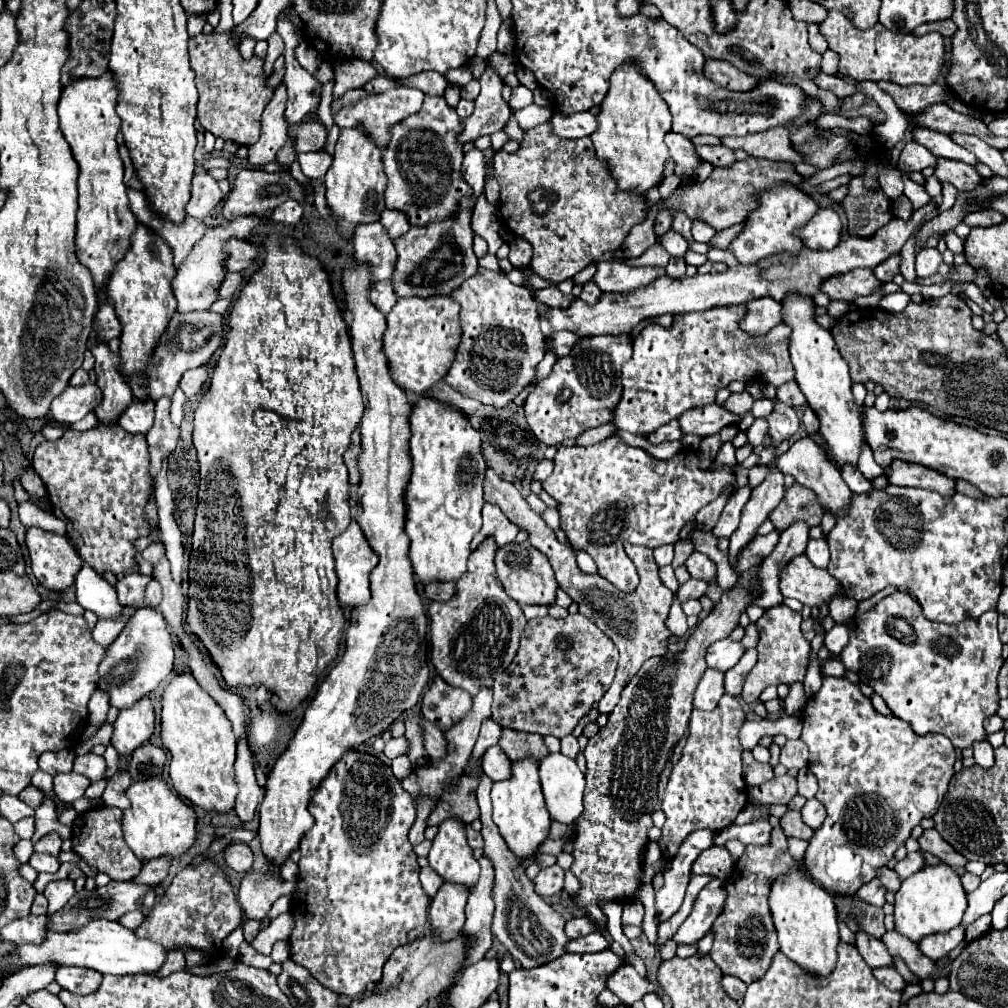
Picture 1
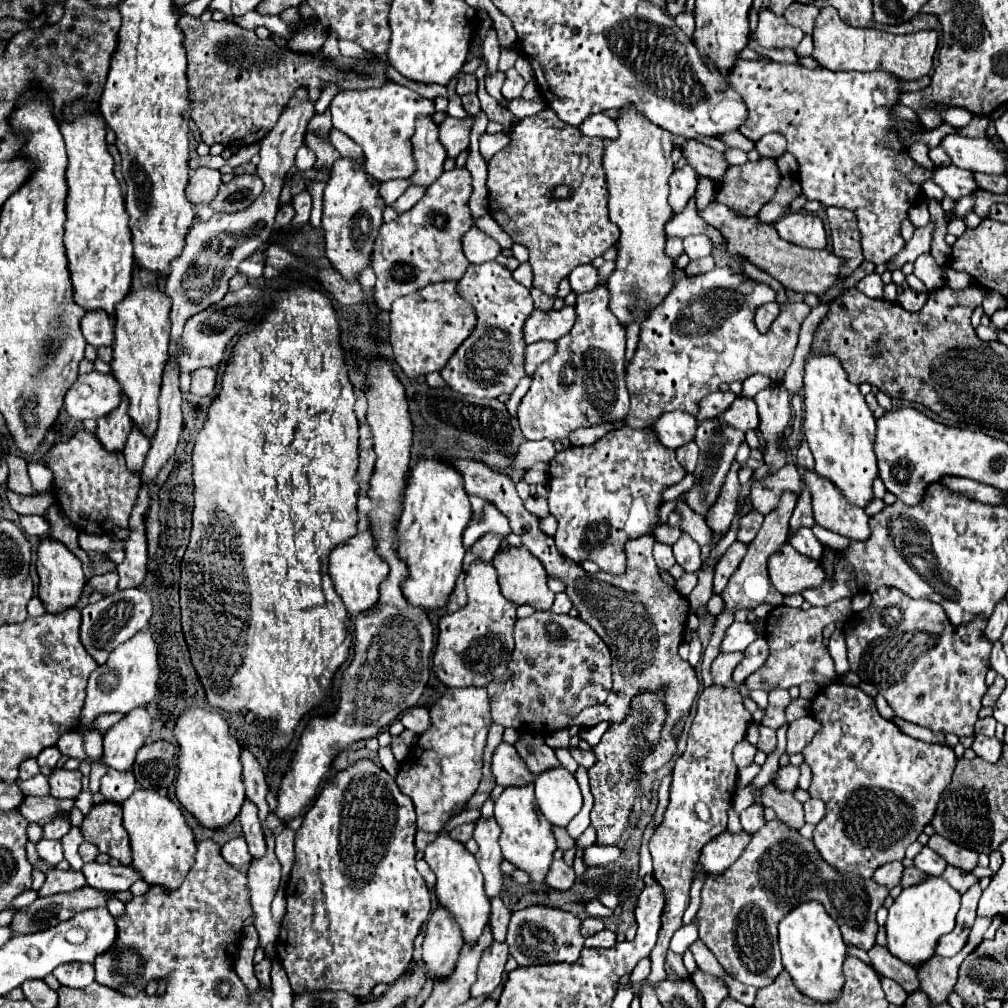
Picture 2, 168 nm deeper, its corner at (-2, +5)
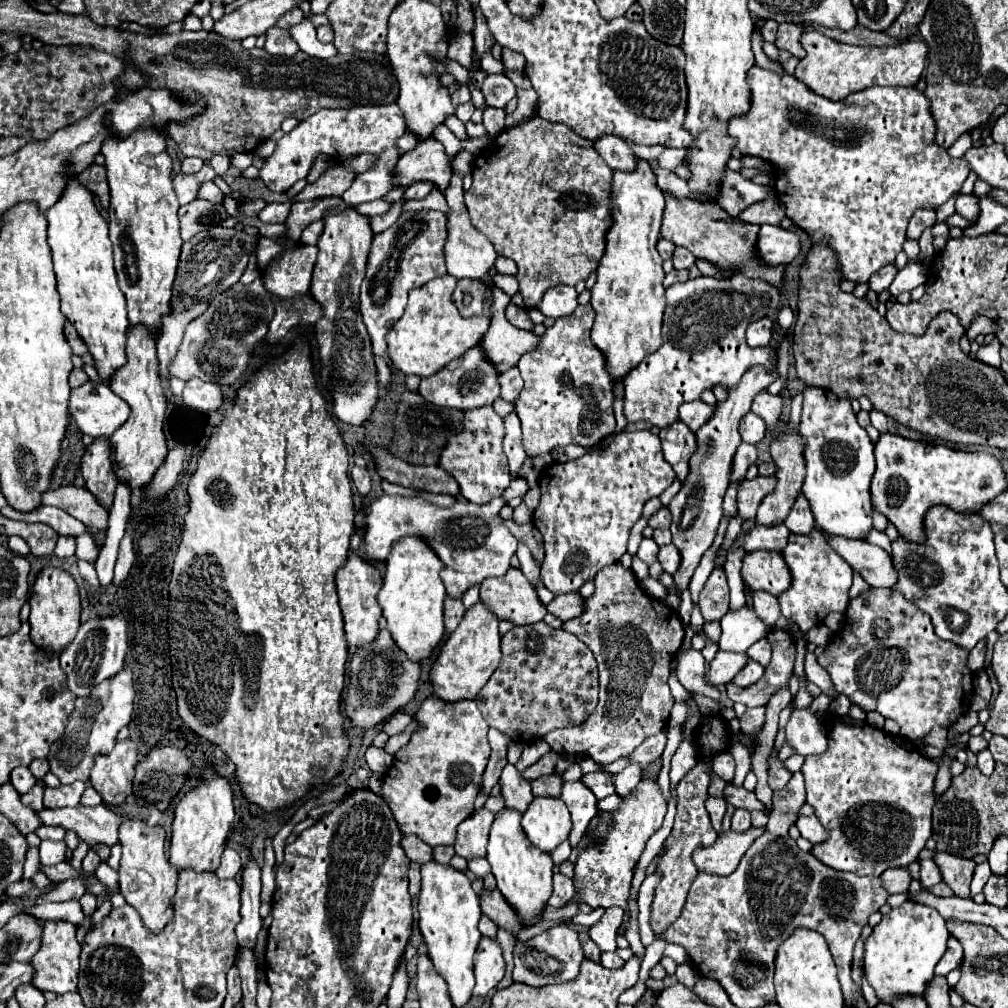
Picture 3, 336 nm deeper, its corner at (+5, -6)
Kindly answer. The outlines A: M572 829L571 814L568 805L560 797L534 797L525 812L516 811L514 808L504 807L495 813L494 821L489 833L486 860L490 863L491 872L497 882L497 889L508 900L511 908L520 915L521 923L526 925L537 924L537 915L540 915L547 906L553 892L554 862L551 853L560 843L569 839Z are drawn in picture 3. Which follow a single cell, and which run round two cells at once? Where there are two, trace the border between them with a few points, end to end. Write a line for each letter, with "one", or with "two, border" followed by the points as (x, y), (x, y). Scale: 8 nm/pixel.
A: two, border (523, 812), (520, 823), (524, 834), (540, 850), (550, 853)

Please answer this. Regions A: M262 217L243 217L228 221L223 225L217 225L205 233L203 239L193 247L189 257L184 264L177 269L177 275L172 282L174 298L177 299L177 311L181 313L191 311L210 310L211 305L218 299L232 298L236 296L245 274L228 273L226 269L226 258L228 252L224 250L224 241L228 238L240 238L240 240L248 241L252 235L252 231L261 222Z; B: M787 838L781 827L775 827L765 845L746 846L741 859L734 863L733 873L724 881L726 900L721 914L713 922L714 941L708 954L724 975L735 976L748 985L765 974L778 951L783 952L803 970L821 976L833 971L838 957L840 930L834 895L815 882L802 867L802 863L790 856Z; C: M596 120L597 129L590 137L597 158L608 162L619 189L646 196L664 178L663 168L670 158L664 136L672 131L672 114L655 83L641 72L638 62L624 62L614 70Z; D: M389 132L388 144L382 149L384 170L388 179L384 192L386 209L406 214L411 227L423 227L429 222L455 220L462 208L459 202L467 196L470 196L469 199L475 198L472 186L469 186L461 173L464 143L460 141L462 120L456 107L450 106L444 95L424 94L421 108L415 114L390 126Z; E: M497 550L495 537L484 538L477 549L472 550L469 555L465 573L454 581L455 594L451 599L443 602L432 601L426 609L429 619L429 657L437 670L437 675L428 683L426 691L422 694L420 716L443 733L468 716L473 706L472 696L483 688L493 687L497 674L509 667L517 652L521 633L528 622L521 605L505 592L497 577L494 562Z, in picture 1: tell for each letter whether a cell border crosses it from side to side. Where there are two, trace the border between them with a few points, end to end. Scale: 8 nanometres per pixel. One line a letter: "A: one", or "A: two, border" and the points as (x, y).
A: two, border (227, 272), (215, 290), (215, 297), (217, 299)
B: two, border (801, 867), (790, 868), (781, 873), (769, 886), (768, 910), (780, 950)
C: one
D: one
E: two, border (437, 674), (452, 685), (465, 689), (472, 695)

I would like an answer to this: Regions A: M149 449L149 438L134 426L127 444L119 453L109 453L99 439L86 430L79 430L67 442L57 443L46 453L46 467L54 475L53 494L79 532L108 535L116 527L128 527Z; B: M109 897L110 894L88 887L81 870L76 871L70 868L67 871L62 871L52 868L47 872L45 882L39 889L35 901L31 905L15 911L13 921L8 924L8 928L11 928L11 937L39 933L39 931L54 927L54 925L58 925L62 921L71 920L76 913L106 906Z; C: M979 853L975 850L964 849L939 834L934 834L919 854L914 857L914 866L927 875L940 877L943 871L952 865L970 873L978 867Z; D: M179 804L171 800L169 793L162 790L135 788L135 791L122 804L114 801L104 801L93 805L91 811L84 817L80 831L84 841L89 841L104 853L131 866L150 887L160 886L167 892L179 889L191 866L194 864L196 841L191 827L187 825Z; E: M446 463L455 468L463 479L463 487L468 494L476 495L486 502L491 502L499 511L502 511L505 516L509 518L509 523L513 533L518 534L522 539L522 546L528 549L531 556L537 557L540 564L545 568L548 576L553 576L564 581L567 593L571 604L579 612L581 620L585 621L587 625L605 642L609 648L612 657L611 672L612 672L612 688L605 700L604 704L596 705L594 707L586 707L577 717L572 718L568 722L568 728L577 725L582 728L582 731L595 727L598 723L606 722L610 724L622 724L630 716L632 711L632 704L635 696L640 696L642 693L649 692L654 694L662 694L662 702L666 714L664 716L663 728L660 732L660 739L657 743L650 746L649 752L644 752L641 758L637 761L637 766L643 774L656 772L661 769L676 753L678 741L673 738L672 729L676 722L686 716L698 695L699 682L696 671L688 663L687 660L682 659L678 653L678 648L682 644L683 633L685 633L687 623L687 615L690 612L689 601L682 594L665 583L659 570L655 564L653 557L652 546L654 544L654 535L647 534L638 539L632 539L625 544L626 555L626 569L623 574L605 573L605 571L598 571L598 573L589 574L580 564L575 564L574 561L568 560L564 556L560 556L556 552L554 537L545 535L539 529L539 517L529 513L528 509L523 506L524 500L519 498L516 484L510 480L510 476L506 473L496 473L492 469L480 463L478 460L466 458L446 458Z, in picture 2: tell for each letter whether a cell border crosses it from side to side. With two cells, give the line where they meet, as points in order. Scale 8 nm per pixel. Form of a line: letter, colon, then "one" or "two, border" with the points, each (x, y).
A: two, border (122, 451), (126, 468), (135, 475), (141, 476)
B: two, border (86, 886), (69, 892), (45, 896), (37, 895)
C: two, border (925, 846), (932, 848), (948, 864)
D: two, border (122, 804), (121, 822), (122, 827), (128, 834), (130, 865)
E: one

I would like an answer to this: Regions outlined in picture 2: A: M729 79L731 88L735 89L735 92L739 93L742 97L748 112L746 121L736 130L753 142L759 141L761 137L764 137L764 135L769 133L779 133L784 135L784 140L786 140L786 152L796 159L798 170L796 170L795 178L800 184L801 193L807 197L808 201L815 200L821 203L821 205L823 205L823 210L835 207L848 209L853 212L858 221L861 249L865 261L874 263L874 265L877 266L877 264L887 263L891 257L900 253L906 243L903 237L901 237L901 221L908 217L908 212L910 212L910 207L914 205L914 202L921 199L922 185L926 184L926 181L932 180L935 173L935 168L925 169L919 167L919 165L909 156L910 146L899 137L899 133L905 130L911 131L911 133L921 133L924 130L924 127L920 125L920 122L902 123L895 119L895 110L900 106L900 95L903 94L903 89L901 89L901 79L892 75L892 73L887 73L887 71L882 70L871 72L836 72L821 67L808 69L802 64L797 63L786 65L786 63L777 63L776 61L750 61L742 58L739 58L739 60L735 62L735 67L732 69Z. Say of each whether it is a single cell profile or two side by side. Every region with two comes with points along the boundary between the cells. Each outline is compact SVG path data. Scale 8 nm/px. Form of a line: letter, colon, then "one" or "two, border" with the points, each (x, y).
A: one

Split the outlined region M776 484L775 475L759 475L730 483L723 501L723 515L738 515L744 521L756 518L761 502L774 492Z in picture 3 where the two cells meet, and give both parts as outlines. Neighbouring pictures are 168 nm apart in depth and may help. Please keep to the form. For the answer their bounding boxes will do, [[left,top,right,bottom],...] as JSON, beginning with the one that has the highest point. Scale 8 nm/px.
[[737,475,777,521],[723,481,741,515]]

